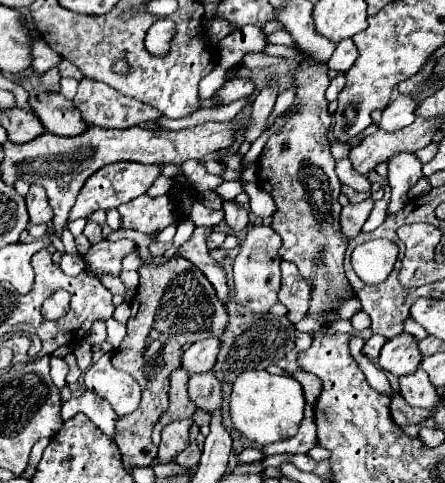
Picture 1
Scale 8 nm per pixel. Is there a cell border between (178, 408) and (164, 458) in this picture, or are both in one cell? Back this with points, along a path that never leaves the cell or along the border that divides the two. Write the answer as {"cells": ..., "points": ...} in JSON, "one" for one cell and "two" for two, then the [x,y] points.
{"cells":"two","points":[[158,445],[160,444],[161,432],[167,424],[177,420],[192,418]]}

